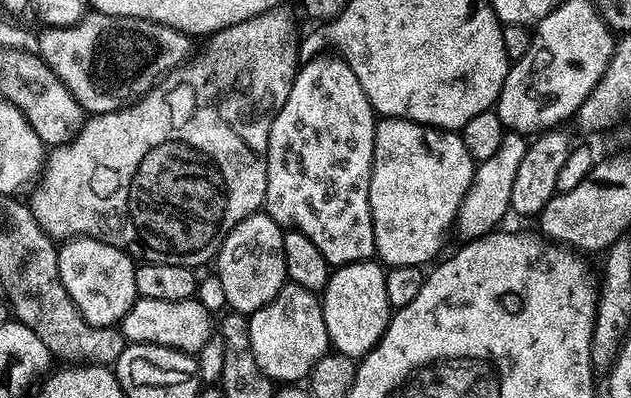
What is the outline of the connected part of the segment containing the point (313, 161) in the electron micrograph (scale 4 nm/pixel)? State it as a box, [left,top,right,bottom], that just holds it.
[263,56,378,267]

